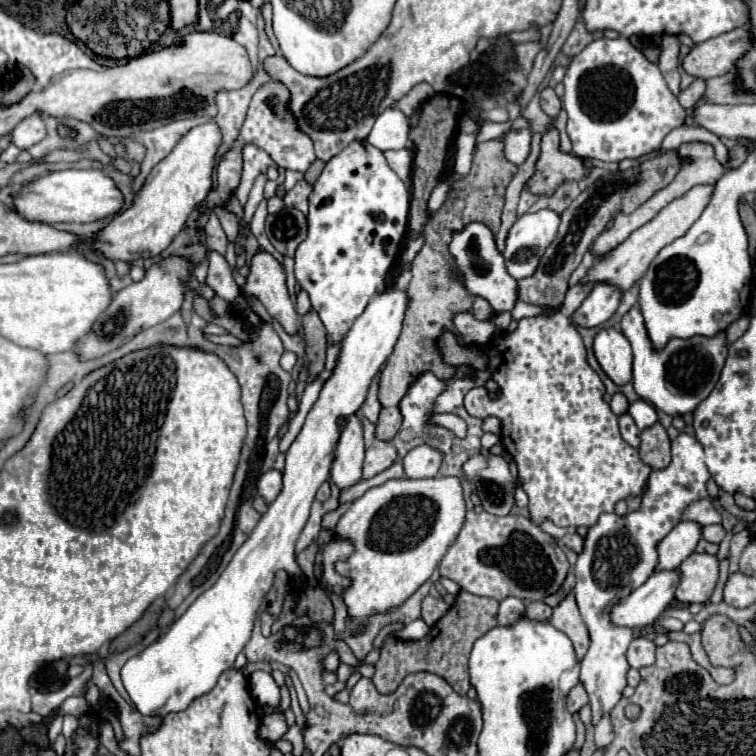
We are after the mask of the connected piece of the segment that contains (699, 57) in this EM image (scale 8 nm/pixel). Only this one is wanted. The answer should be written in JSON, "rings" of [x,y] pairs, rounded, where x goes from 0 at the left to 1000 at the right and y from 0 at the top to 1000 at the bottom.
{"rings":[[[972,37],[962,45],[951,45],[940,53],[917,58],[911,71],[901,79],[901,87],[909,98],[919,103],[940,103],[951,98],[970,95],[970,82],[980,77],[991,63],[988,37]]]}

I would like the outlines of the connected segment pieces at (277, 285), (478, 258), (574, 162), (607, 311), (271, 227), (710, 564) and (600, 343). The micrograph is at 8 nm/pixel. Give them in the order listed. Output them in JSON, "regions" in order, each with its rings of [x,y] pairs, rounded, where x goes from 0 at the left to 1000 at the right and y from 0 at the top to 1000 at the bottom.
{"regions":[[[[343,331],[335,336],[329,349],[329,362],[321,378],[321,389],[348,399],[353,413],[364,423],[369,423],[382,442],[390,442],[396,437],[390,405],[380,392],[377,360],[356,333]]],[[[620,294],[612,304],[602,304],[594,320],[594,333],[602,344],[599,360],[602,370],[607,370],[623,392],[642,394],[655,413],[671,413],[684,399],[684,370],[679,370],[665,349],[665,336],[657,331],[655,312],[647,299],[639,294]]],[[[729,169],[716,183],[716,201],[708,228],[694,249],[708,259],[726,259],[737,251],[739,243],[753,238],[771,238],[776,230],[776,214],[766,206],[745,201],[739,196],[739,172]]],[[[790,376],[771,402],[758,413],[755,426],[771,434],[790,434],[813,415],[819,397],[821,386],[816,381],[806,376]]],[[[374,272],[366,283],[353,286],[351,310],[366,333],[374,339],[388,339],[393,325],[406,312],[406,288],[398,278]]],[[[917,730],[896,751],[898,775],[893,780],[893,794],[901,799],[935,796],[943,786],[951,765],[951,741],[940,733]]],[[[798,434],[787,444],[787,474],[798,492],[816,508],[829,508],[835,503],[835,455],[816,434]]]]}

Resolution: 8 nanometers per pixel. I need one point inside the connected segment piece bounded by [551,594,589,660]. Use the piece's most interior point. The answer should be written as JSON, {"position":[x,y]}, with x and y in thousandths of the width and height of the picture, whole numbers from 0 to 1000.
{"position":[749,816]}

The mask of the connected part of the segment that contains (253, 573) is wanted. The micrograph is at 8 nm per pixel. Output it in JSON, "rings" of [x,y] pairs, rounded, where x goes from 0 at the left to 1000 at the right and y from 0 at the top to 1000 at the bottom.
{"rings":[[[536,384],[499,389],[485,402],[483,413],[456,442],[446,481],[430,503],[419,532],[409,542],[396,577],[380,595],[374,646],[364,664],[356,667],[353,677],[345,683],[324,720],[311,730],[290,767],[224,828],[216,844],[205,847],[187,865],[171,870],[163,881],[163,905],[187,944],[218,947],[224,942],[239,942],[255,923],[276,915],[290,892],[308,881],[311,868],[329,847],[345,791],[358,778],[364,757],[398,754],[390,743],[390,714],[409,685],[417,651],[435,632],[438,606],[443,606],[443,585],[448,585],[448,553],[470,548],[480,537],[493,497],[520,466],[530,439],[536,407]]]}

